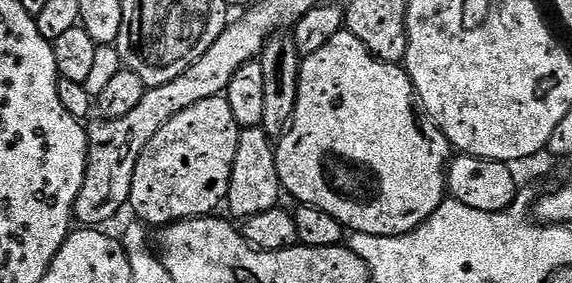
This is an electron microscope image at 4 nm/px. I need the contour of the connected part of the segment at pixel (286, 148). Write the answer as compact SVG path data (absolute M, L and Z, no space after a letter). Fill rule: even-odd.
M345 29L338 31L324 49L316 49L316 53L305 56L301 60L299 69L298 100L296 101L294 116L290 120L285 134L277 140L274 156L276 157L276 169L282 182L285 194L295 195L299 204L324 209L324 213L332 213L336 221L340 221L343 228L350 233L368 233L369 235L407 235L415 231L421 223L441 205L447 198L446 168L452 158L452 148L444 133L439 129L433 119L423 118L423 123L418 120L419 112L416 110L416 96L412 81L406 75L405 66L396 63L385 63L375 55L371 55L368 49L359 41L351 31Z

